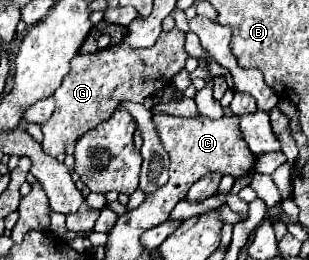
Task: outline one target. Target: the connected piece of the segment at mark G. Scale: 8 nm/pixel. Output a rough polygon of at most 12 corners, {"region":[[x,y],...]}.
{"region":[[185,33],[149,49],[79,53],[53,93],[43,151],[57,157],[185,67]]}

